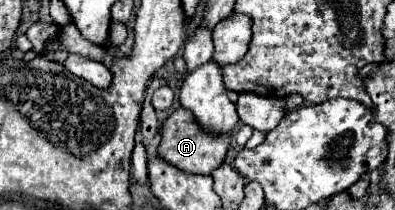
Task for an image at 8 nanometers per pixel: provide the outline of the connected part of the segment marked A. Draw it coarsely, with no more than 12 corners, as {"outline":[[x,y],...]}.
{"outline":[[185,108],[169,114],[157,154],[189,174],[223,164],[231,136],[209,136]]}

